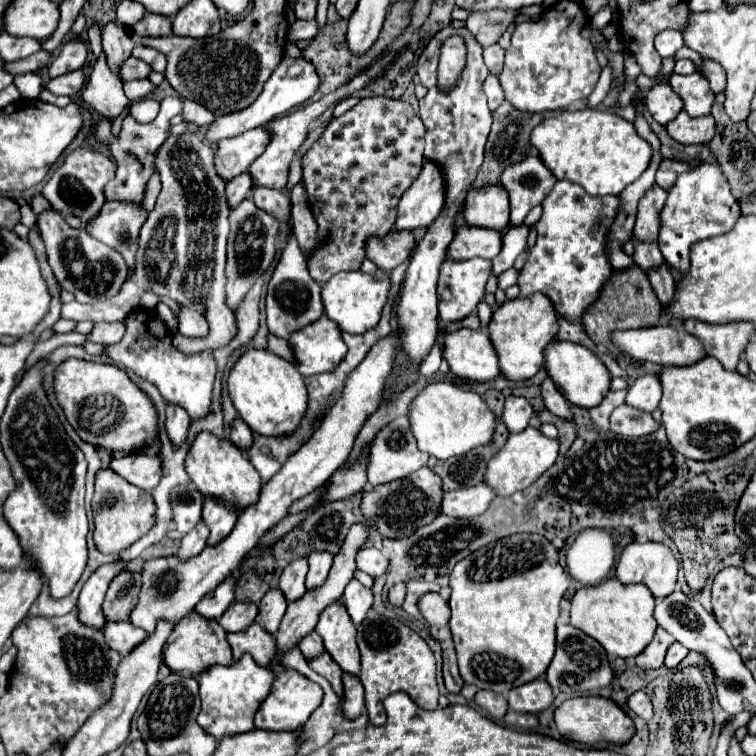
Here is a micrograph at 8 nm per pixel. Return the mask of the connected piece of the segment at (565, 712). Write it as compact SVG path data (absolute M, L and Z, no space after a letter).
M580 696L570 698L554 712L554 722L558 732L572 742L594 746L596 742L610 742L610 744L626 744L634 736L634 722L608 698L602 696Z

